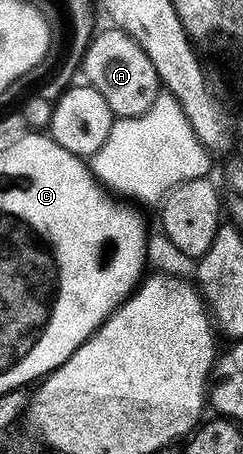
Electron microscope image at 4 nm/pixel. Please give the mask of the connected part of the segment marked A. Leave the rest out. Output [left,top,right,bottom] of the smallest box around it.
[81,28,162,117]

